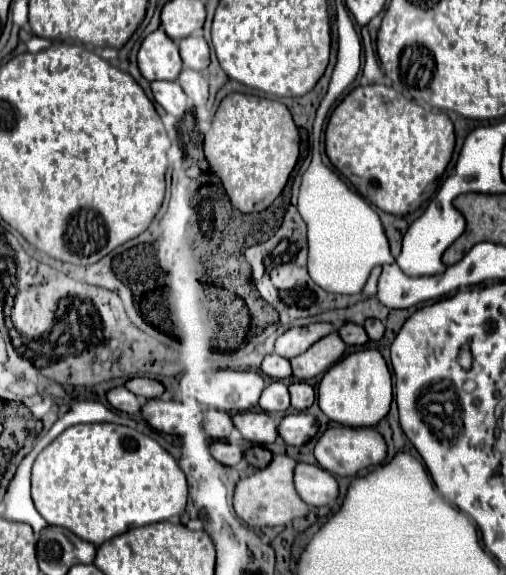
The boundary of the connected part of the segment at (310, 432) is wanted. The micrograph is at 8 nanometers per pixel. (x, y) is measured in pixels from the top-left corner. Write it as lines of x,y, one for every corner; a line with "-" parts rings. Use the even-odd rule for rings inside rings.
304,412
288,414
278,424
278,436
290,446
302,446
316,434
316,418

